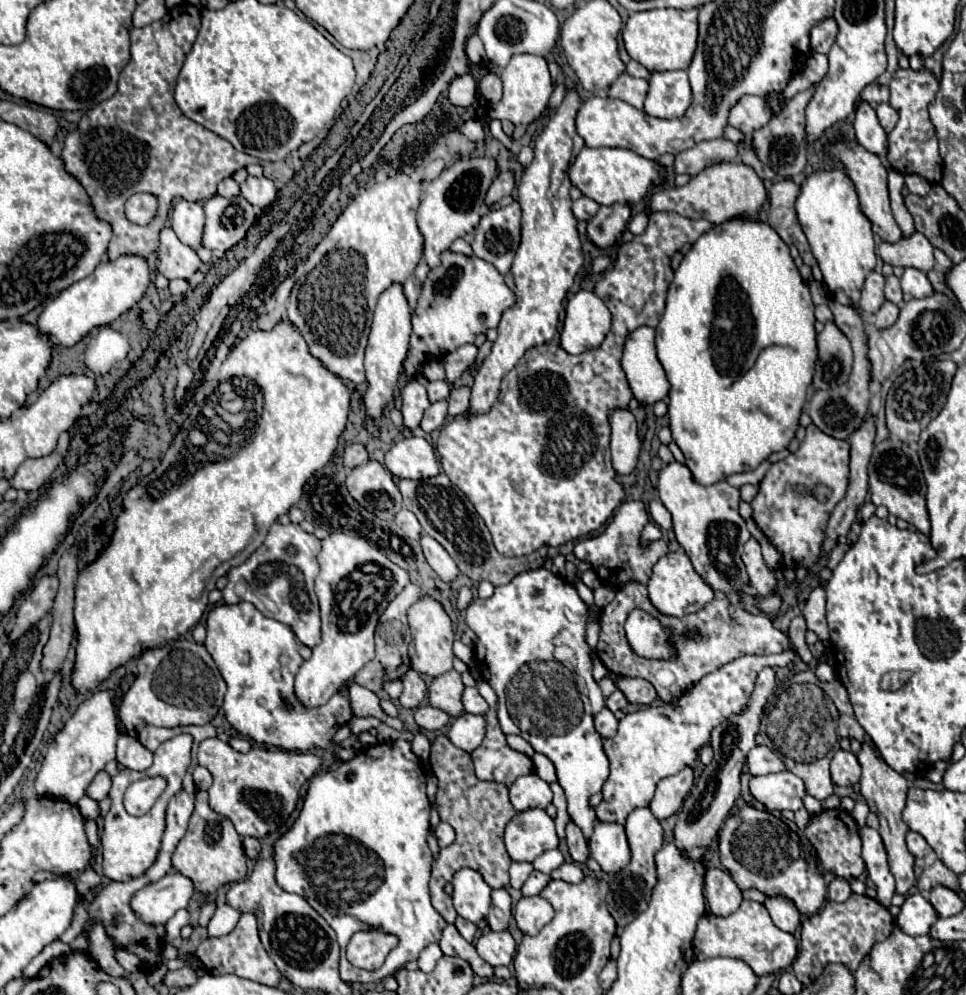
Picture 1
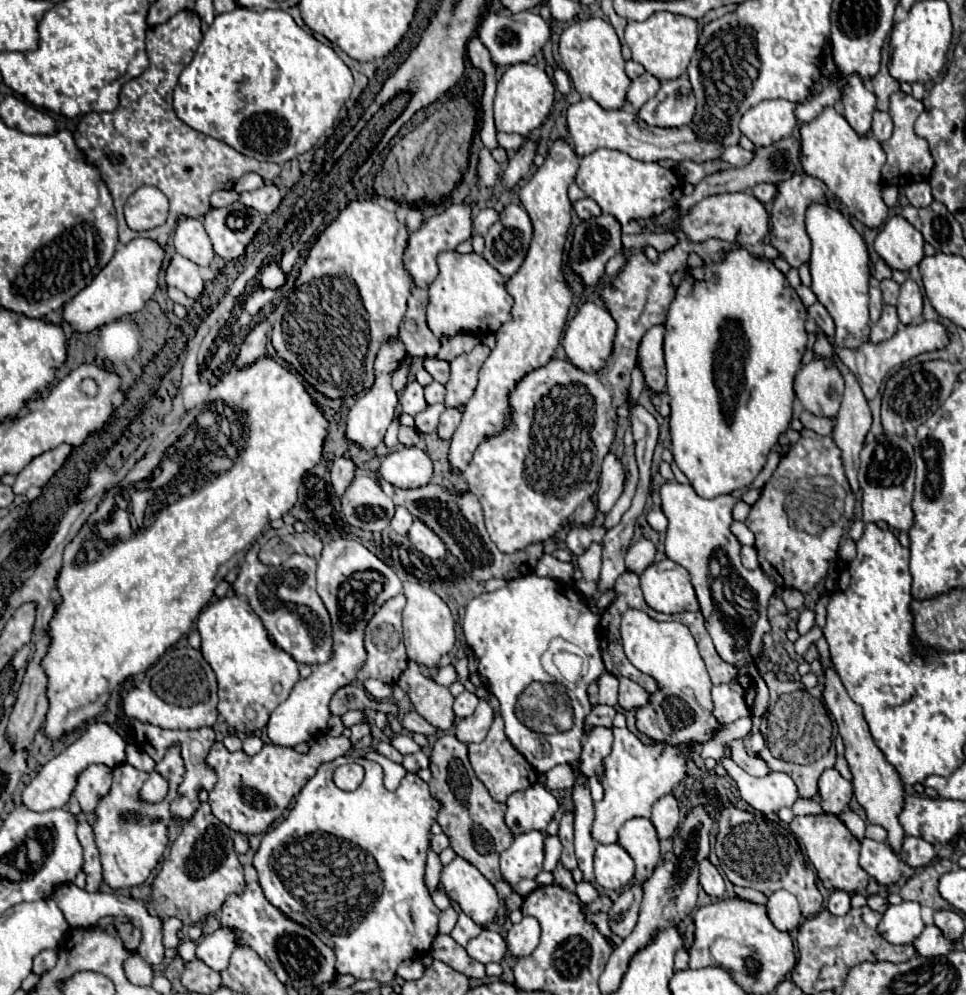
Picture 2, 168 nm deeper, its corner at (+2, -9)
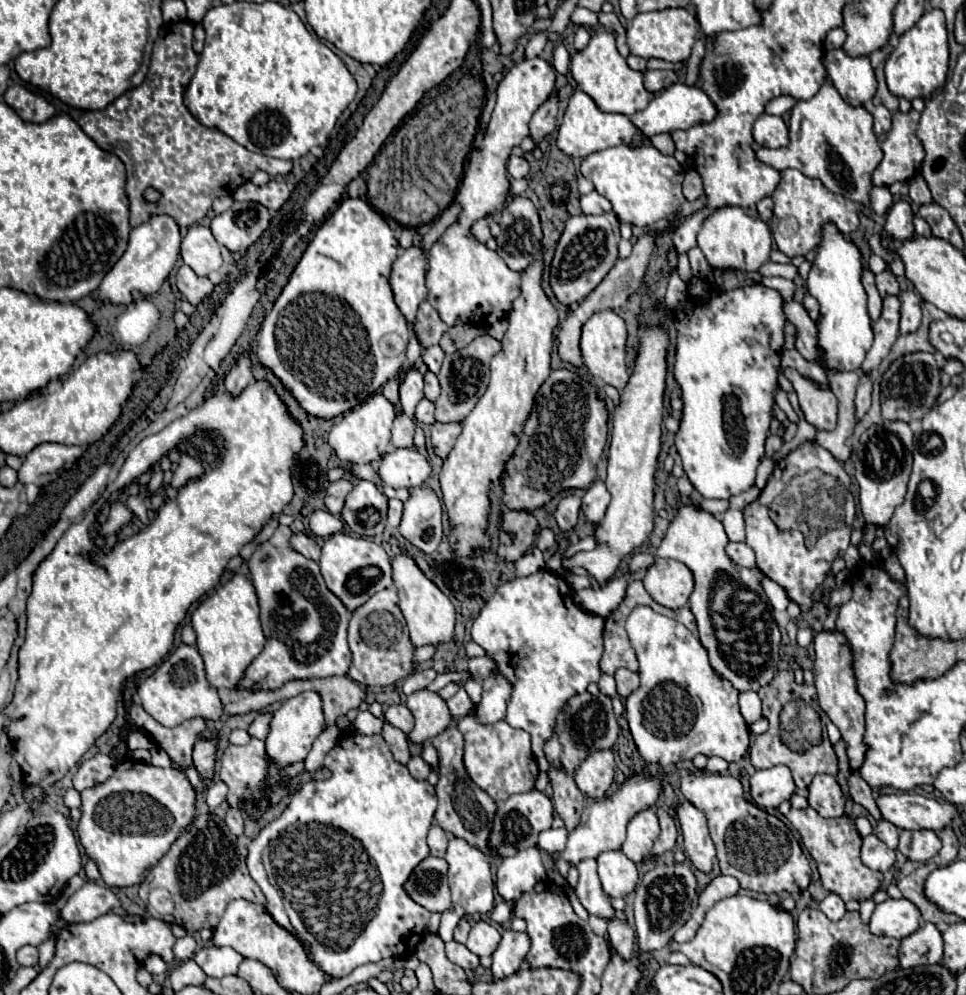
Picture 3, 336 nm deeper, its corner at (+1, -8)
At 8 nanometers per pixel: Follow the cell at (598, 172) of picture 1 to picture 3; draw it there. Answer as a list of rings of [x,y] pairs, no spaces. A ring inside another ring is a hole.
[[[627,143],[591,153],[581,163],[581,173],[585,179],[593,181],[597,193],[607,197],[613,211],[619,215],[621,223],[631,223],[637,227],[653,225],[659,219],[669,217],[685,197],[681,193],[681,183],[685,169],[675,157],[659,153],[653,145],[631,147]]]

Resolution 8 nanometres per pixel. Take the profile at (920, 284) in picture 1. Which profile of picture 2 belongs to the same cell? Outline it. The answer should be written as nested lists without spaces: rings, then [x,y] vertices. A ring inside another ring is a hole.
[[[908,278],[902,286],[900,286],[900,296],[898,296],[898,316],[902,324],[910,324],[910,322],[920,322],[922,320],[922,292],[918,288],[918,284]]]

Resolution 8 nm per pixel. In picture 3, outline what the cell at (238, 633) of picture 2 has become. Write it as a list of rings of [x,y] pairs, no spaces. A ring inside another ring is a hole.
[[[235,573],[225,585],[207,595],[191,615],[191,625],[197,633],[197,651],[203,657],[205,673],[211,685],[235,689],[243,669],[263,649],[263,631],[259,621],[259,605],[255,587],[249,577]]]

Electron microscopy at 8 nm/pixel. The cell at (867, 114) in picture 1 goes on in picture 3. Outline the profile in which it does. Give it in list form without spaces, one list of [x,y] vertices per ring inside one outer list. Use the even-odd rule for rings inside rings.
[[[839,47],[825,53],[823,65],[839,95],[847,103],[863,105],[873,99],[877,91],[877,81],[867,55],[851,57],[845,53],[843,47]]]

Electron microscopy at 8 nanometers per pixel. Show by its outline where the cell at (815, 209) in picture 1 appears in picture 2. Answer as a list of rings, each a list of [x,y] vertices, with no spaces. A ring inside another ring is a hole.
[[[810,204],[806,210],[806,232],[812,240],[810,256],[810,274],[812,274],[812,292],[818,296],[818,302],[826,306],[834,324],[836,324],[836,342],[838,346],[854,348],[868,340],[870,336],[870,318],[868,318],[868,280],[870,280],[870,256],[862,236],[854,230],[848,218],[828,206],[828,204]]]

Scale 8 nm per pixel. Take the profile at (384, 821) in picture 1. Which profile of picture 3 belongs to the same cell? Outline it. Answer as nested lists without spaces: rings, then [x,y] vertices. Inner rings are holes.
[[[347,733],[327,753],[323,767],[331,771],[331,777],[323,779],[323,781],[307,781],[307,783],[303,783],[291,795],[291,801],[285,807],[285,811],[275,821],[267,823],[259,831],[259,835],[251,841],[249,855],[247,855],[247,869],[249,869],[249,875],[253,877],[253,881],[265,893],[267,911],[275,919],[275,923],[281,925],[283,929],[287,929],[293,937],[297,937],[303,943],[303,949],[307,951],[309,959],[313,963],[317,963],[317,967],[325,975],[339,979],[339,977],[347,977],[355,967],[365,965],[365,963],[377,963],[377,961],[381,961],[385,957],[401,957],[401,959],[405,959],[403,955],[409,957],[415,951],[415,947],[419,945],[419,941],[423,939],[423,935],[425,935],[423,931],[425,931],[425,925],[427,925],[431,913],[427,909],[423,909],[421,905],[417,905],[415,901],[411,901],[411,897],[407,897],[407,893],[403,891],[403,881],[407,881],[407,877],[411,875],[411,869],[415,869],[415,865],[419,865],[419,861],[423,861],[429,855],[427,831],[429,831],[429,827],[433,823],[433,813],[437,809],[437,795],[435,795],[435,789],[427,781],[415,781],[407,773],[407,767],[399,765],[393,759],[393,755],[391,755],[391,751],[389,751],[389,747],[387,747],[387,743],[385,743],[385,739],[381,735]],[[285,903],[289,903],[291,909],[295,909],[295,913],[299,913],[299,927],[295,927],[291,923],[291,919],[289,919],[289,915],[285,911]]]

